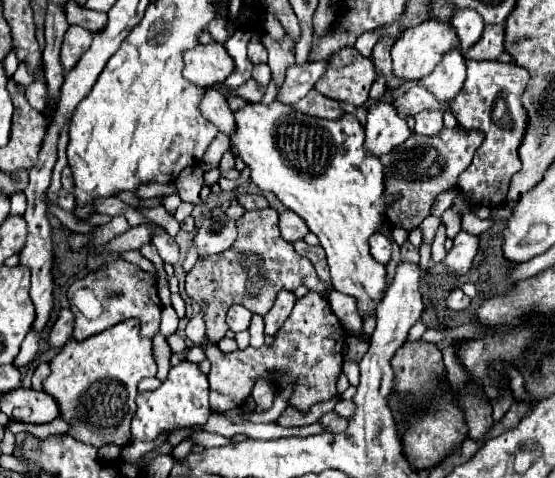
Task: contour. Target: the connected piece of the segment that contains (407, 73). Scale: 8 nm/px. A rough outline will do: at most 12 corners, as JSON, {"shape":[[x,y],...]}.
{"shape":[[426,20],[392,46],[394,74],[416,82],[460,48],[450,22]]}

